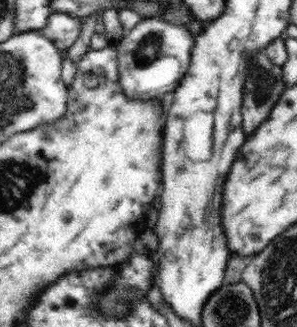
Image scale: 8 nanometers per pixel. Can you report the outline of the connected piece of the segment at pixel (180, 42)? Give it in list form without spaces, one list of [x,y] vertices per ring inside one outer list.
[[[159,16],[142,18],[137,25],[117,42],[119,82],[130,99],[170,97],[188,71],[194,35],[183,25],[168,23]]]

